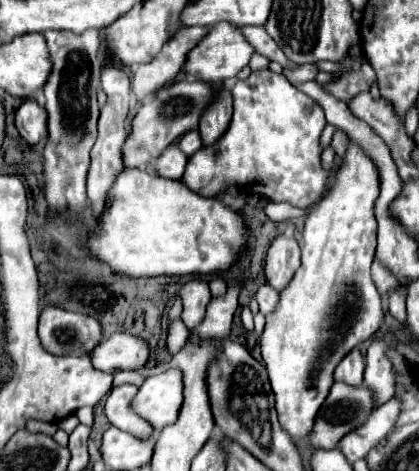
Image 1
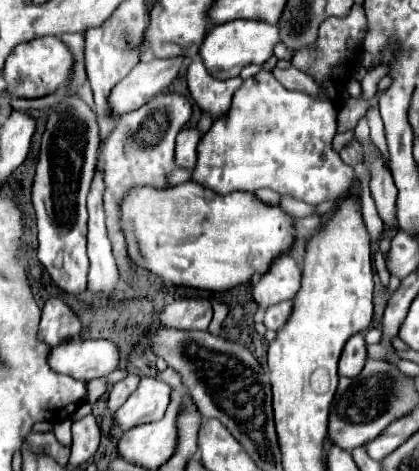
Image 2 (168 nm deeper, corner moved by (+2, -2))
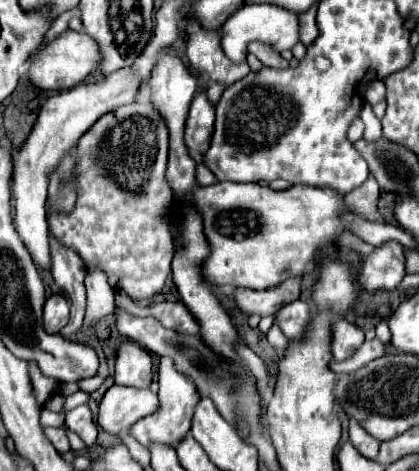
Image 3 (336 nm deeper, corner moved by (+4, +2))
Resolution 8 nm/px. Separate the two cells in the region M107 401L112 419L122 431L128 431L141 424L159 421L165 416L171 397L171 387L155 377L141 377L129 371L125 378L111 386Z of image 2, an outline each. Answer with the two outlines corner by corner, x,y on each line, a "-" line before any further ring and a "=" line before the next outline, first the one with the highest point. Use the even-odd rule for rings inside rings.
129,371
127,375
125,375
125,378
120,379
108,389
109,398
107,406
110,413
116,412
116,409
120,408
120,406
126,402
126,399
138,389
140,380
141,376
139,376
139,374
=
141,377
138,389
112,413
112,419
122,431
159,421
165,416
170,397
168,384
155,377

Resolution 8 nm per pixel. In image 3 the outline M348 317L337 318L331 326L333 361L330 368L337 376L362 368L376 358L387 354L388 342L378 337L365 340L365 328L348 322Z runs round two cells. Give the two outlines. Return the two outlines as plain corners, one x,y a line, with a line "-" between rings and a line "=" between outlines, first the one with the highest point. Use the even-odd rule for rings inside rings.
348,317
337,318
331,326
331,349
333,361
342,362
351,358
365,342
365,328
348,322
=
378,337
373,340
365,340
360,346
359,350
342,362
331,361
330,368
337,374
337,376
345,374
347,372
353,372
362,368
376,358
381,358
387,354
388,342
383,342

